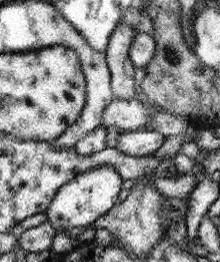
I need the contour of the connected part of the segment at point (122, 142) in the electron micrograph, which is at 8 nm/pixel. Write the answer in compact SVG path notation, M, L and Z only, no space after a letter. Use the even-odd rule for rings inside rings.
M141 129L122 133L116 148L126 155L139 158L152 155L158 148L163 147L164 141L165 136L162 133Z

